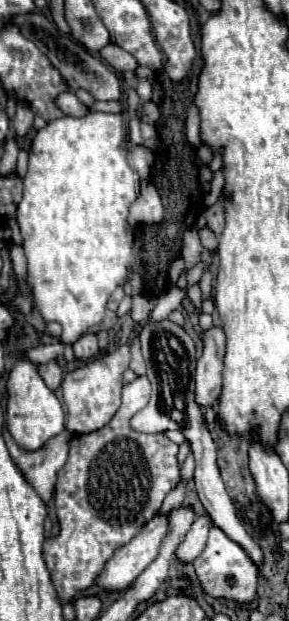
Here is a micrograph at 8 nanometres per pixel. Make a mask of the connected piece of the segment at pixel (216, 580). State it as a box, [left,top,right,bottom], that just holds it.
[193,527,259,603]

